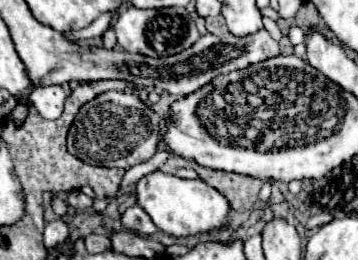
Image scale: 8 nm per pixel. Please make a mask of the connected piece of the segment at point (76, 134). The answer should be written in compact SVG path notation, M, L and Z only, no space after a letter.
M105 92L83 104L75 116L75 122L69 128L67 150L75 158L107 168L131 168L149 160L161 138L161 116L153 112L137 94L133 92Z

